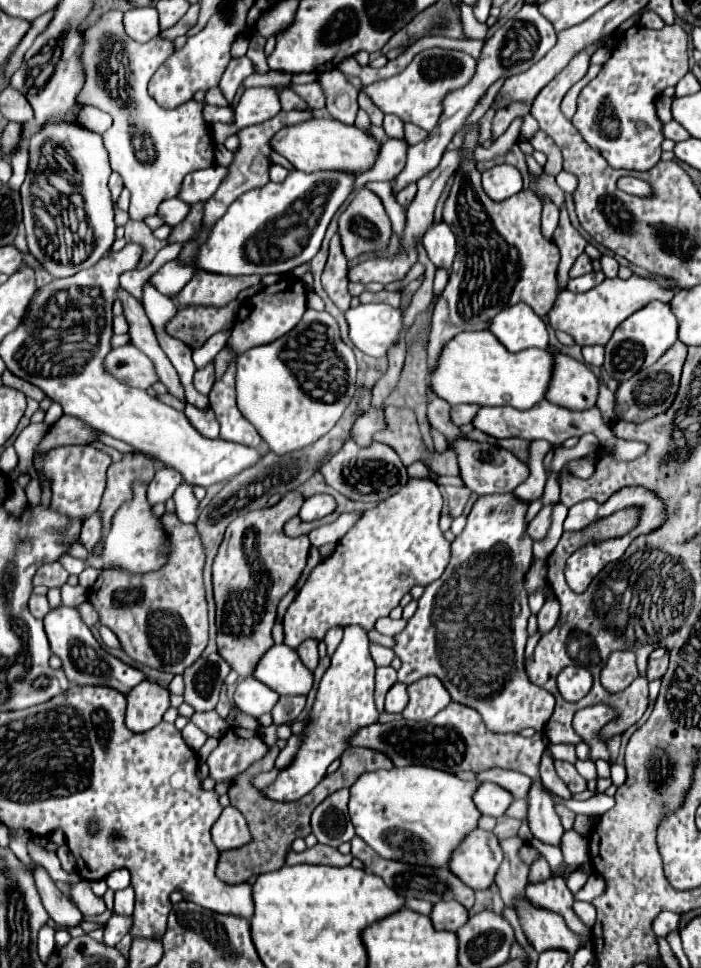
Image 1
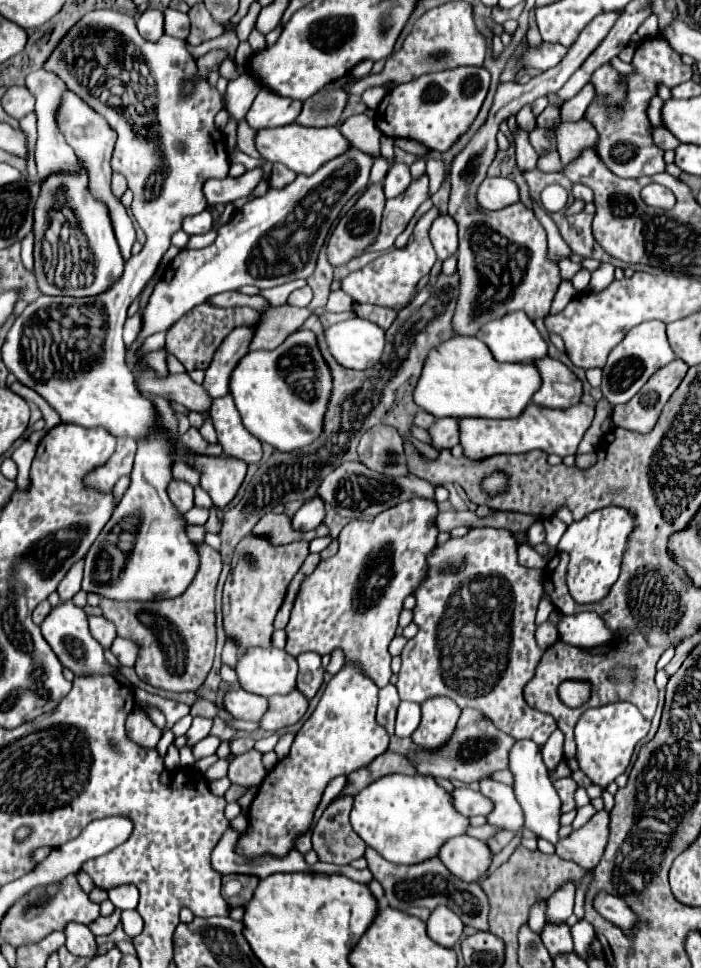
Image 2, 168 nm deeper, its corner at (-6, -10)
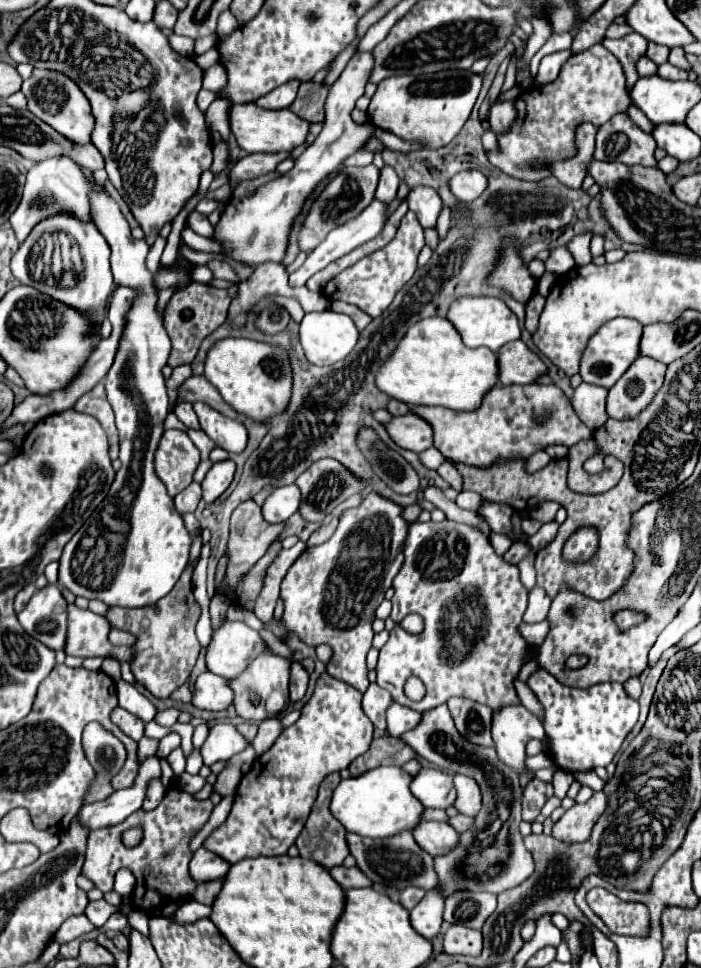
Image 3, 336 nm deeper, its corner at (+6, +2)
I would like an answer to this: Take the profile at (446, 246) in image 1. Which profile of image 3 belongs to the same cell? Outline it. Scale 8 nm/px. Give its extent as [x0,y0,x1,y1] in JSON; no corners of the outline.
[407,186,443,228]

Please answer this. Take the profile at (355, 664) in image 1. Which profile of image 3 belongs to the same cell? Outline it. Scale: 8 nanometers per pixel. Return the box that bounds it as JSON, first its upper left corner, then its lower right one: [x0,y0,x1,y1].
[203,672,375,864]

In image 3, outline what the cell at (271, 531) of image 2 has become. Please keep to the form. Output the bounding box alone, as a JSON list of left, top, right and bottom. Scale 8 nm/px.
[227,500,285,584]

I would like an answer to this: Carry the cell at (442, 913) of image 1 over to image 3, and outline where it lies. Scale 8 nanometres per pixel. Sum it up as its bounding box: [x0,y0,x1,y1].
[411,888,445,938]

